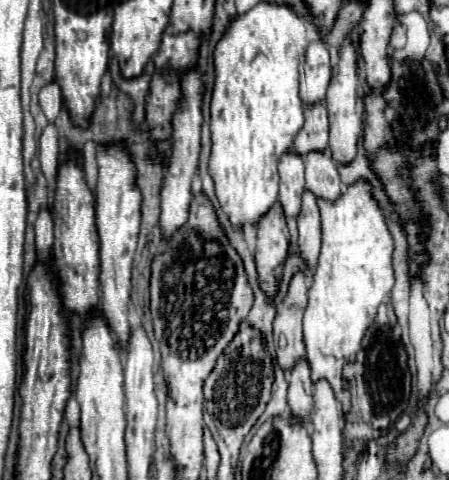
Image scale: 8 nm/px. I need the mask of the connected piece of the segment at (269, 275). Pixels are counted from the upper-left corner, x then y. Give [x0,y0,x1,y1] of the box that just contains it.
[256,201,290,297]

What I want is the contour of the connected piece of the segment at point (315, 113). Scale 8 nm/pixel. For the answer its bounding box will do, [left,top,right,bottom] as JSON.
[294,103,328,155]

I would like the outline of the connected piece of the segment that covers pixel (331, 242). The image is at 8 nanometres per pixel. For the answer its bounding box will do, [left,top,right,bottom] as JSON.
[304,179,394,411]

